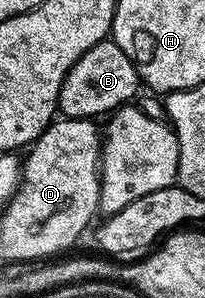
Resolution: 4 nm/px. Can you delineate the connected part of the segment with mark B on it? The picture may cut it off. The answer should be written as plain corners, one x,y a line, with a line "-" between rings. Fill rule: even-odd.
97,42
66,74
64,84
60,88
58,97
58,109
64,118
89,118
101,119
109,116
120,106
133,103
140,90
138,69
128,60
124,48
120,48
113,42
-
135,93
135,94
134,94

